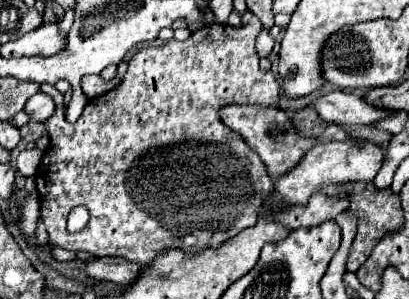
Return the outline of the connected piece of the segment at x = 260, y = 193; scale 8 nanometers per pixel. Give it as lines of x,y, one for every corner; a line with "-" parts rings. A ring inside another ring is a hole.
252,17
250,23
246,23
246,25
232,27
232,25
226,25
226,23
222,23
222,25
220,23
210,23
210,25
204,25
202,29
198,29
198,31
194,31
186,41
168,39
164,45
144,47
128,61
128,71
126,71
124,79
120,81
120,85
116,85
112,91
108,91
100,97
90,99
76,123
68,123
64,119
64,97
62,97
62,93
54,85
42,83
40,91
50,95
56,103
54,115
44,123
48,133
50,133
50,147
46,149
46,153
42,157
42,163
40,163
40,167
34,175
36,189
38,189
38,195
40,195
40,205
42,205
40,215
42,215
42,221
46,225
46,231
48,231
48,243
58,245
58,247
68,249
68,251
86,251
94,257
112,255
112,257
124,257
132,263
146,265
164,249
176,247
176,249
182,249
186,253
196,253
196,251
202,251
206,247
216,247
216,245
224,243
226,239
232,239
236,235
236,223
256,223
256,209
260,209
260,205
272,193
274,181
270,179
270,175
266,171
266,165
246,145
246,141
240,137
240,133
234,133
230,127
226,127
222,123
220,109
224,109
228,105
280,107
282,87
278,87
278,79
274,77
274,73
260,71
260,65
258,65
258,55
256,55
254,43
256,43
256,37
258,37
260,31
262,31
260,19
-
78,205
84,205
90,211
90,221
82,231
70,233
66,229
66,219
68,219
68,213

